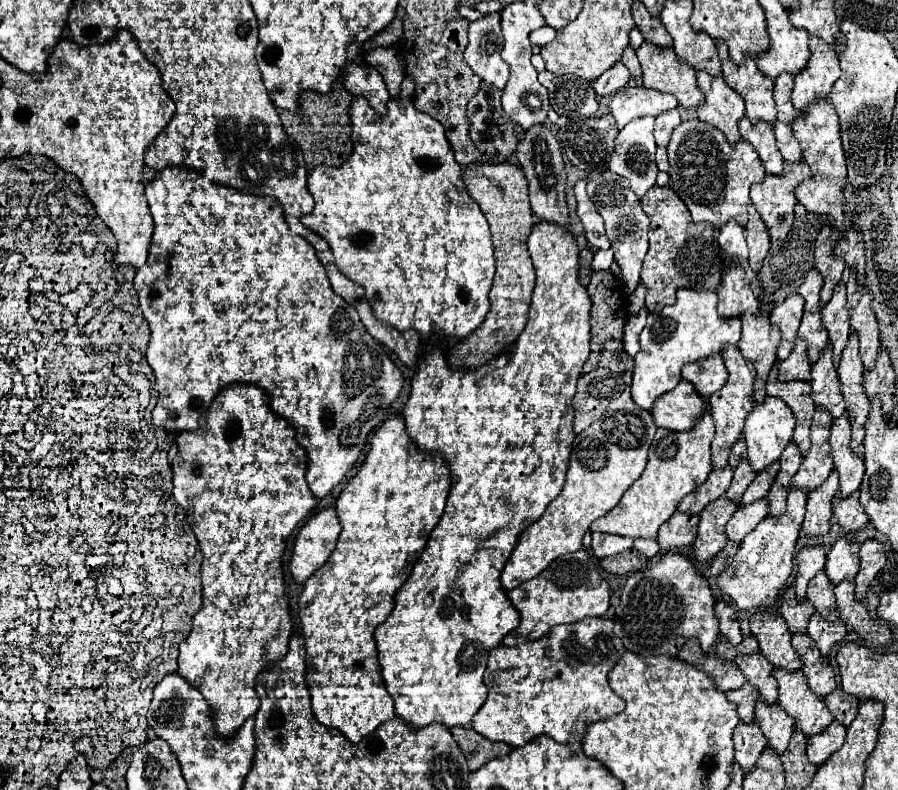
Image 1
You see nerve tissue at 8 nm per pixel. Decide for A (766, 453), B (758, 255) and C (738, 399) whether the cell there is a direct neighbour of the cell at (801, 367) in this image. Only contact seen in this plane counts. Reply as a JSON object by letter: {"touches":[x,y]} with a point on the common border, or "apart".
{"A":"apart","B":"apart","C":"apart"}

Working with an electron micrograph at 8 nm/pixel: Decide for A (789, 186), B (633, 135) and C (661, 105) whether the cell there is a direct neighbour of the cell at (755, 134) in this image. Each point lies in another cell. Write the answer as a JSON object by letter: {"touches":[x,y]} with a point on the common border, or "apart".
{"A":{"touches":[777,174]},"B":"apart","C":"apart"}

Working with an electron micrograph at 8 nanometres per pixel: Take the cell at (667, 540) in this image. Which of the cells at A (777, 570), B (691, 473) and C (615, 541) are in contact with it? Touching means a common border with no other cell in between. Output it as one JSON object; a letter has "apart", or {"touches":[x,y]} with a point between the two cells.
{"A":"apart","B":{"touches":[664,523]},"C":"apart"}

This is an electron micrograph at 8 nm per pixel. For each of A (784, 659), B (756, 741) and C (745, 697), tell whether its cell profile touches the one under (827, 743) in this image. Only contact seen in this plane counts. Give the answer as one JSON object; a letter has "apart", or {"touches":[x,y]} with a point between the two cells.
{"A":"apart","B":"apart","C":"apart"}

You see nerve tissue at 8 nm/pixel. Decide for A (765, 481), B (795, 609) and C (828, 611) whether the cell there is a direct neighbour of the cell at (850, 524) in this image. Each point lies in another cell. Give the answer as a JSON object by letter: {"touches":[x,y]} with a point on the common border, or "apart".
{"A":"apart","B":"apart","C":"apart"}

